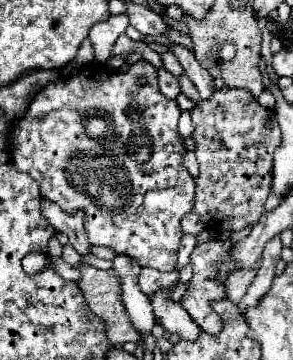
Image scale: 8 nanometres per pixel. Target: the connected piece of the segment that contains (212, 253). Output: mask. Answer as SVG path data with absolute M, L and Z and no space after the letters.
M210 239L206 243L196 245L190 263L194 267L194 277L190 279L190 289L182 301L182 307L188 311L188 315L192 317L192 321L206 333L216 335L222 331L222 319L220 315L210 307L212 301L224 299L226 297L226 279L232 271L238 271L240 263L230 259L230 249L232 249L232 241L218 241L218 239Z

